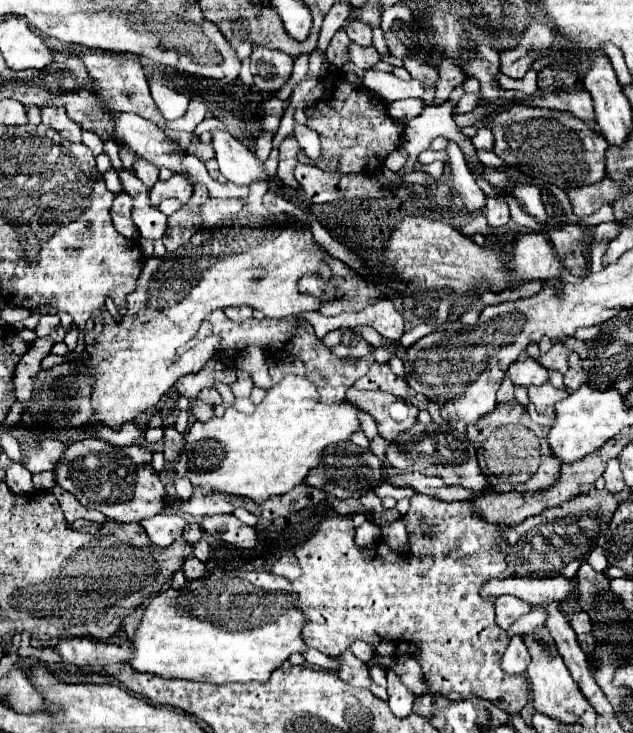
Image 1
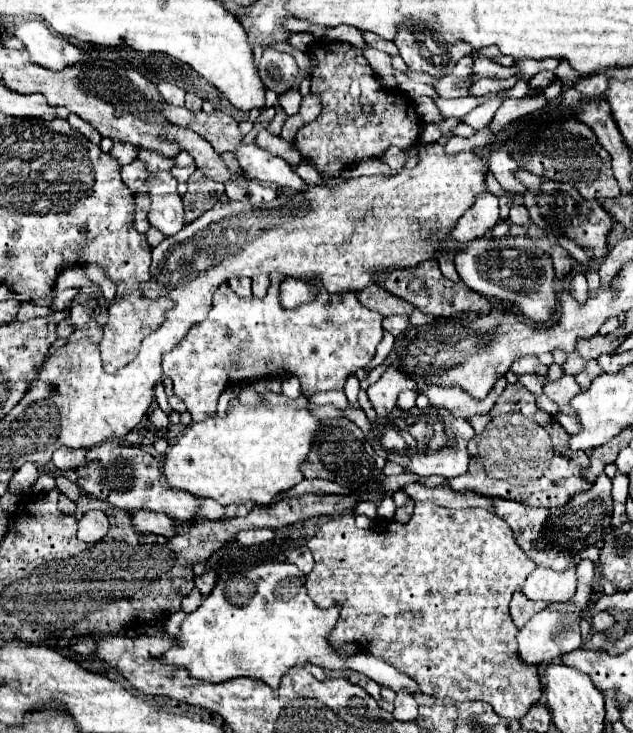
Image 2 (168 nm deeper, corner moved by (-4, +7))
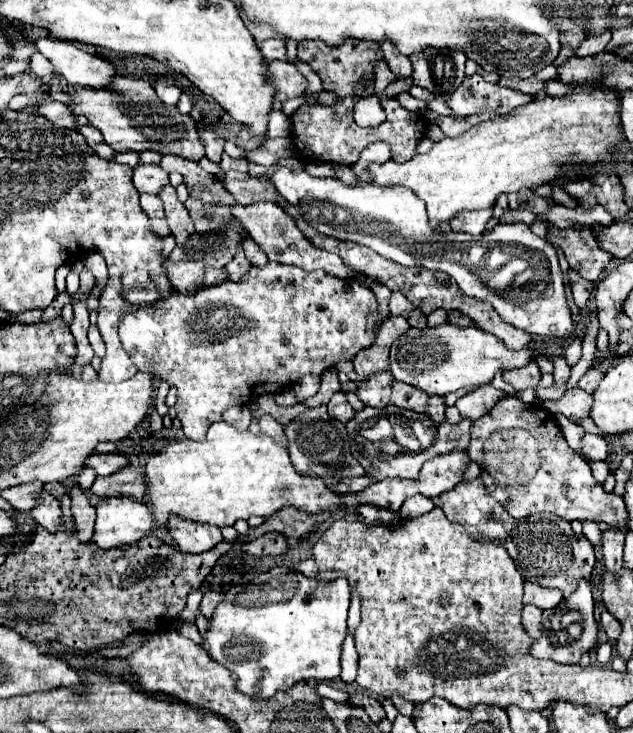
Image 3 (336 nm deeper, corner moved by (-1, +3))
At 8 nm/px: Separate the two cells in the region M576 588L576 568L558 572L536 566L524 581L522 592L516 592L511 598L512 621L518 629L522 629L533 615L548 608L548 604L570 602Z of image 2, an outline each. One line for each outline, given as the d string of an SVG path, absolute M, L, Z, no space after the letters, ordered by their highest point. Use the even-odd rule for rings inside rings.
M536 566L524 581L522 592L528 599L551 604L570 602L575 595L576 588L576 568L558 572L543 566Z
M516 592L511 598L510 615L518 629L522 629L533 615L542 609L548 608L548 603L541 600L531 600L523 595L523 592Z

